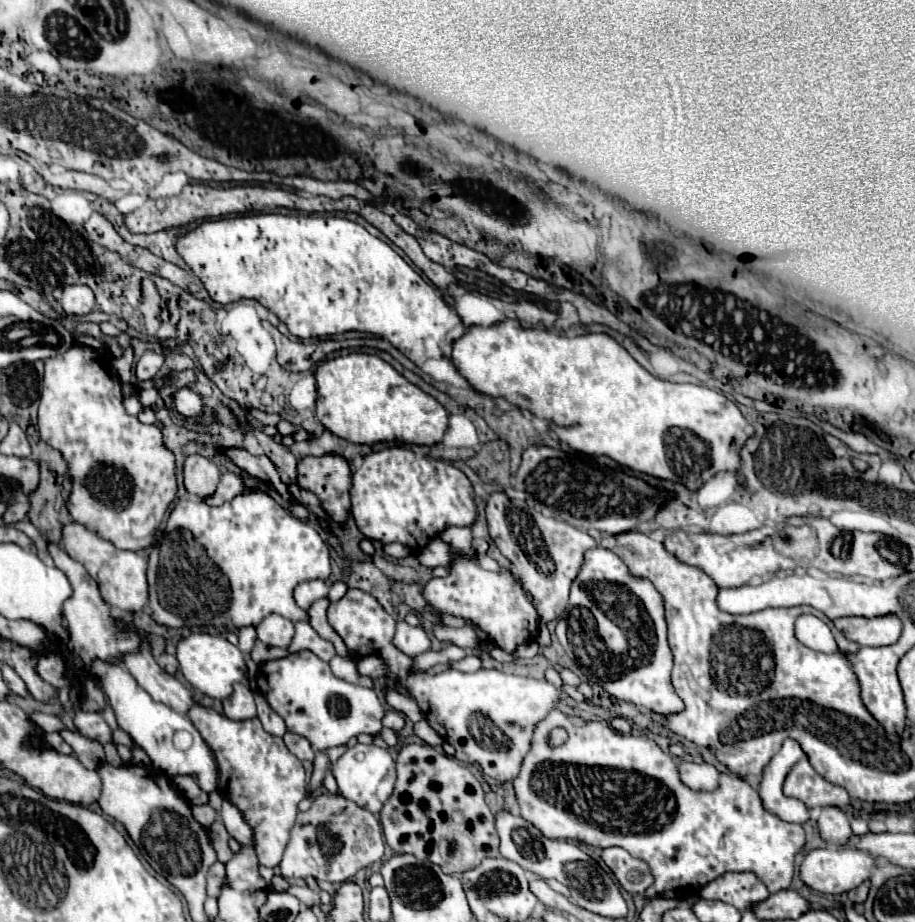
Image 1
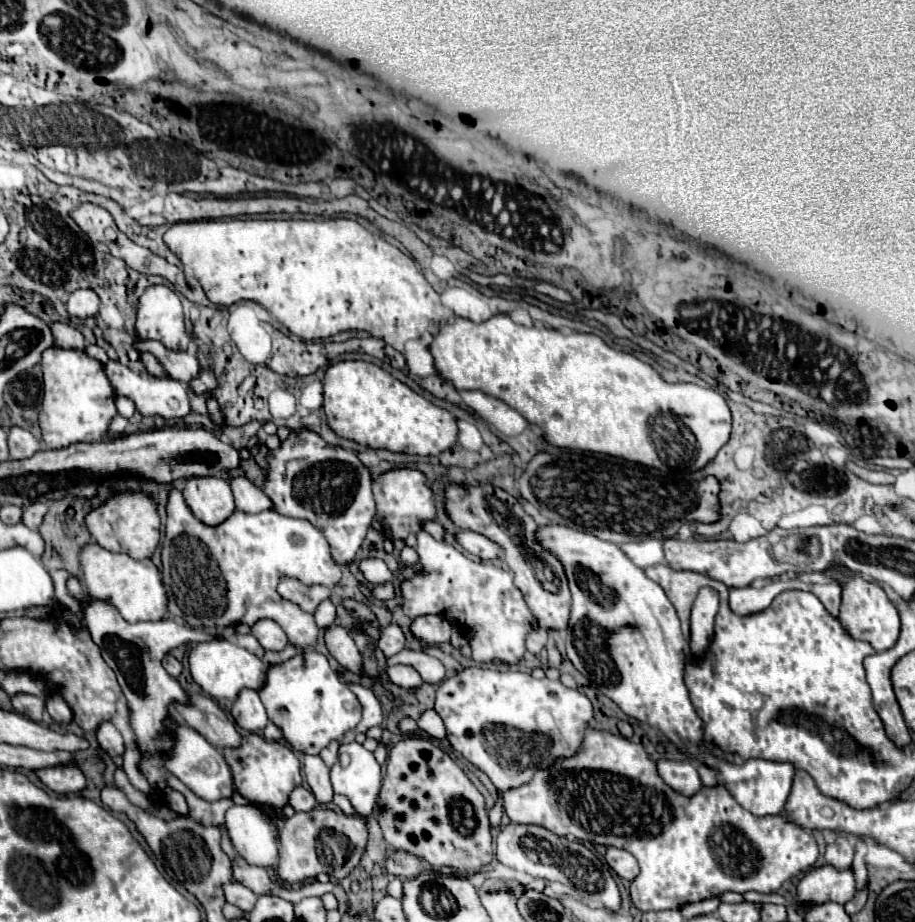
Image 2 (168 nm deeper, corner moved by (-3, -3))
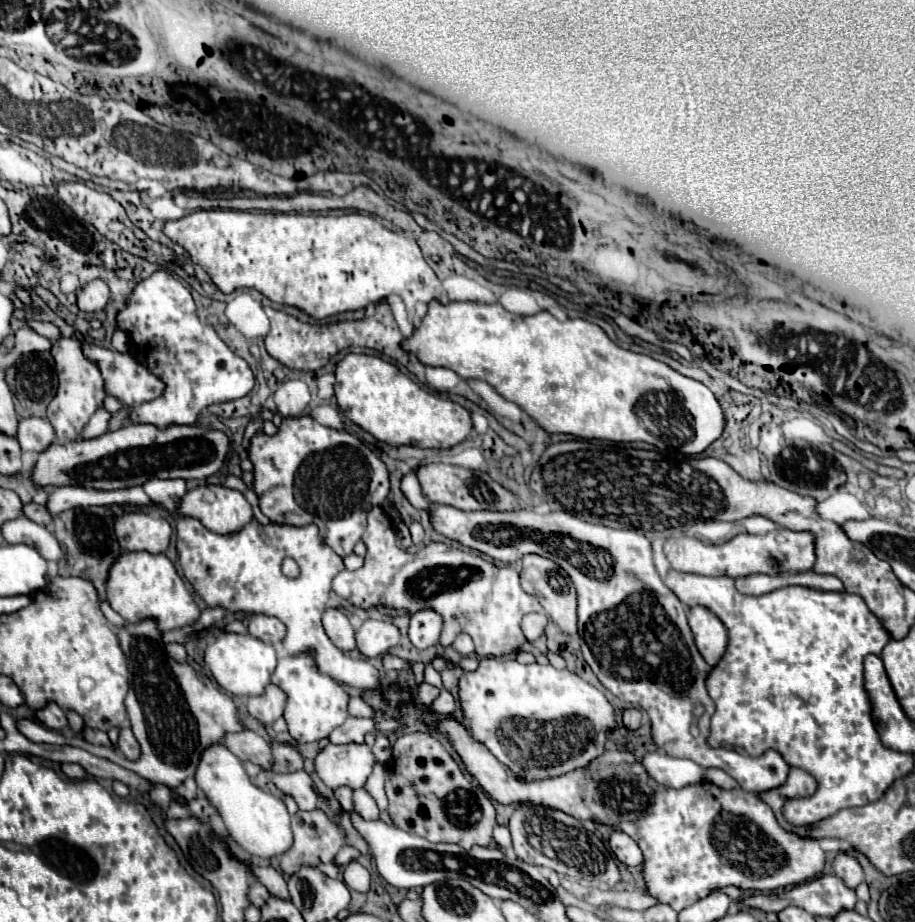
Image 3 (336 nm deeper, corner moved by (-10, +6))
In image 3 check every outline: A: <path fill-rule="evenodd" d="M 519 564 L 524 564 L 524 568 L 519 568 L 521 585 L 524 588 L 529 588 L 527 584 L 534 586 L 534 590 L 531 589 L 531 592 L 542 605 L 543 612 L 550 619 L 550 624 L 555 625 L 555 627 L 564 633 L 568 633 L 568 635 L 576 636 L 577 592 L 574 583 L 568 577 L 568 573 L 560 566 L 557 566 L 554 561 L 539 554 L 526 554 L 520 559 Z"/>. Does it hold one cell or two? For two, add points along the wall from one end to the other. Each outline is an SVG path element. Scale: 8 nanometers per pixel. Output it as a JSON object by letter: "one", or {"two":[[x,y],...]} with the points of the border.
{"A":"one"}

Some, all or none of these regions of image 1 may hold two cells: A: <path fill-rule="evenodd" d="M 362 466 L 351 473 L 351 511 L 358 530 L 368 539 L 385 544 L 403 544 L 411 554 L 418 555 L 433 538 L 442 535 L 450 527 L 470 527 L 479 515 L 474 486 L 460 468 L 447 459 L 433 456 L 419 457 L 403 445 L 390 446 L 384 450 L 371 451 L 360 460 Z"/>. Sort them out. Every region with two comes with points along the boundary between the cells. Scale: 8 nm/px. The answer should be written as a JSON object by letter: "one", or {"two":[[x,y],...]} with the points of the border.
{"A":"one"}

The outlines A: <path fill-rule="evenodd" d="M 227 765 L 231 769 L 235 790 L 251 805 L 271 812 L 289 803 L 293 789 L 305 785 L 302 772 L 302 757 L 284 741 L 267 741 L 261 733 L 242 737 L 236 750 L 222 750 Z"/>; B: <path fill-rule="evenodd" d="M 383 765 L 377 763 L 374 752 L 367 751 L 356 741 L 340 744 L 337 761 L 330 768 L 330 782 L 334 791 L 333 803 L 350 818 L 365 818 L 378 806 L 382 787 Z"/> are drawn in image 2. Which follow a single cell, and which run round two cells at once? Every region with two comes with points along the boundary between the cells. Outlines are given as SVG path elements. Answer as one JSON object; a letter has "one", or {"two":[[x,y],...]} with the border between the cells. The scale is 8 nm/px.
{"A":"one","B":{"two":[[334,794],[342,794],[362,817]]}}

